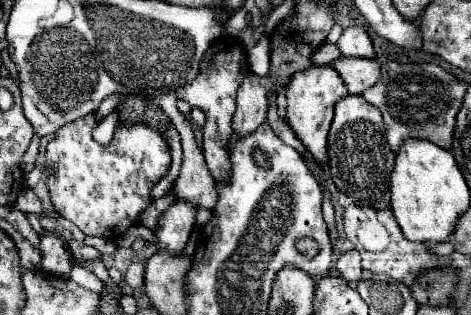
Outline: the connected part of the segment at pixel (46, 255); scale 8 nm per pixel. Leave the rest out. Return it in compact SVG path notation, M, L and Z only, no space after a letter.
M46 232L40 238L40 250L42 250L42 266L48 274L69 279L73 267L73 256L68 254L68 248L64 246L64 238L52 232Z

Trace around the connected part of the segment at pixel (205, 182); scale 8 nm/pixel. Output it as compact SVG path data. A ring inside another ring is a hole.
M170 92L170 94L164 94L164 96L158 96L158 98L144 98L148 104L156 104L176 126L176 130L180 132L180 138L182 138L182 150L184 150L184 158L182 158L182 170L172 186L174 190L174 198L176 200L182 200L182 202L190 202L192 206L196 208L212 208L216 204L216 188L214 188L214 178L204 162L204 156L202 156L202 150L196 146L194 142L194 134L192 134L192 126L190 122L184 118L184 114L180 114L180 110L176 108L176 94Z

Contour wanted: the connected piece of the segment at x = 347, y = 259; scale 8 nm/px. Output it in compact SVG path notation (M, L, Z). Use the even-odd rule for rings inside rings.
M350 250L346 254L342 254L336 262L336 268L340 270L342 278L348 282L356 282L362 276L362 266L360 266L360 252L358 250Z

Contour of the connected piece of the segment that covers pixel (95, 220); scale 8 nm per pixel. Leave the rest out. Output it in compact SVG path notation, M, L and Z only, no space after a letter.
M86 114L74 122L68 122L66 126L60 126L54 132L54 138L46 144L46 166L52 168L48 176L48 190L52 204L60 216L74 222L86 236L98 236L104 240L120 240L128 228L140 222L140 214L152 206L150 190L154 184L168 174L172 156L166 140L162 134L146 124L138 122L124 122L122 126L116 126L114 138L110 144L102 146L92 138L92 130L100 124L96 114Z

